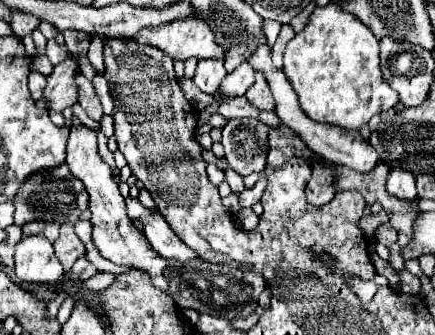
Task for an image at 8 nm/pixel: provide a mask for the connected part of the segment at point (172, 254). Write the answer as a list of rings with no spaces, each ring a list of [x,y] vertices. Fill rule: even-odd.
[[[129,198],[127,214],[131,218],[139,218],[143,222],[143,234],[149,240],[151,248],[159,256],[171,258],[171,260],[177,260],[177,262],[189,262],[189,260],[197,258],[197,254],[187,244],[183,244],[175,236],[175,232],[167,226],[165,218],[161,214],[157,214],[157,212],[147,210],[139,200]]]

